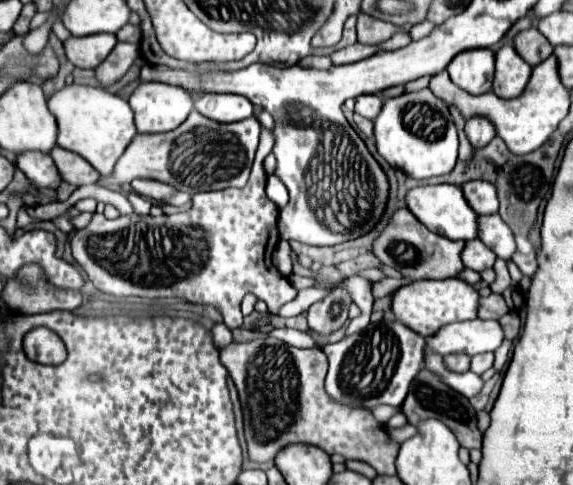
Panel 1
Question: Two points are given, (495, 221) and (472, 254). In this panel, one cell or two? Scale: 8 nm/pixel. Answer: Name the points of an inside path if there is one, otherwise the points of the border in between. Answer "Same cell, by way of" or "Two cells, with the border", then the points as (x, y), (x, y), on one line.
Two cells, with the border (478, 237), (488, 248), (490, 248), (490, 250), (494, 251), (494, 254), (497, 257)

